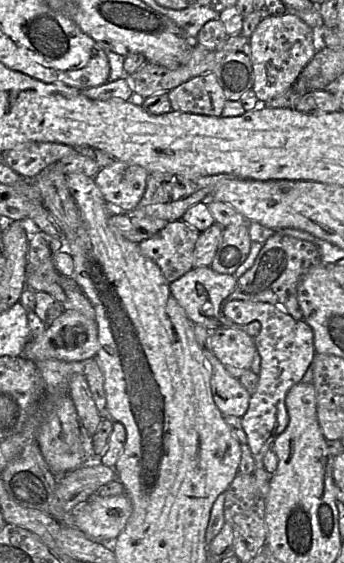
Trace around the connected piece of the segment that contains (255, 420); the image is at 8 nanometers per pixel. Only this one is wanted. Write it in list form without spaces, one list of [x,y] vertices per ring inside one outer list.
[[[234,300],[229,302],[223,311],[229,319],[238,324],[258,321],[261,325],[259,333],[254,337],[256,351],[261,359],[259,381],[256,391],[251,394],[249,407],[241,417],[247,444],[255,456],[261,451],[265,452],[288,425],[286,395],[292,386],[302,381],[313,362],[316,354],[314,334],[304,320],[296,320],[281,307],[271,303]]]

